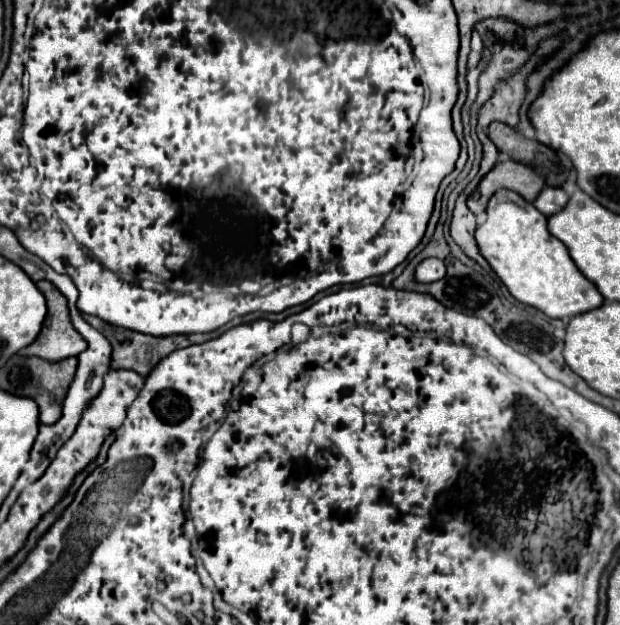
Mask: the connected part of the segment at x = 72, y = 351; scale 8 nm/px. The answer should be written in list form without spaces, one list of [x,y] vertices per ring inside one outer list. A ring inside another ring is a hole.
[[[38,281],[36,287],[46,297],[48,315],[38,339],[30,347],[22,349],[22,355],[36,355],[48,361],[76,357],[88,345],[86,339],[72,327],[64,295],[60,295],[60,291],[56,291],[56,287],[52,287],[48,281]]]

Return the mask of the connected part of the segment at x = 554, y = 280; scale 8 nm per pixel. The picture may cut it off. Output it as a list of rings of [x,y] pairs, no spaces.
[[[500,189],[492,195],[486,213],[486,223],[476,229],[478,247],[496,275],[520,303],[532,305],[544,315],[562,321],[604,303],[604,297],[596,285],[588,281],[572,261],[568,247],[550,235],[546,217],[536,211],[532,203],[514,191]]]

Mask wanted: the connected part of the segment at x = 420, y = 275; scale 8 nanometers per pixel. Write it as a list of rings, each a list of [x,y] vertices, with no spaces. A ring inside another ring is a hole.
[[[424,259],[418,267],[416,267],[416,279],[422,283],[432,283],[438,281],[446,275],[446,267],[440,259]]]

